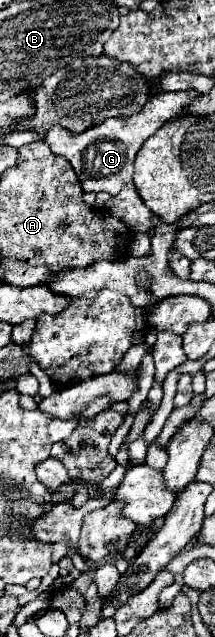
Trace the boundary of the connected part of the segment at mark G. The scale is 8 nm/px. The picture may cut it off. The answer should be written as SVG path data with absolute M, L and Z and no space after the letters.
M185 90L185 92L159 92L149 98L149 102L141 108L139 114L133 114L131 118L109 118L99 126L93 126L81 134L69 134L65 128L53 126L47 136L45 144L53 150L53 154L65 156L83 188L83 192L109 192L117 194L125 184L131 182L133 178L133 160L139 152L139 148L145 144L145 140L163 126L163 122L179 118L181 110L189 104L191 98L199 96L195 90Z

